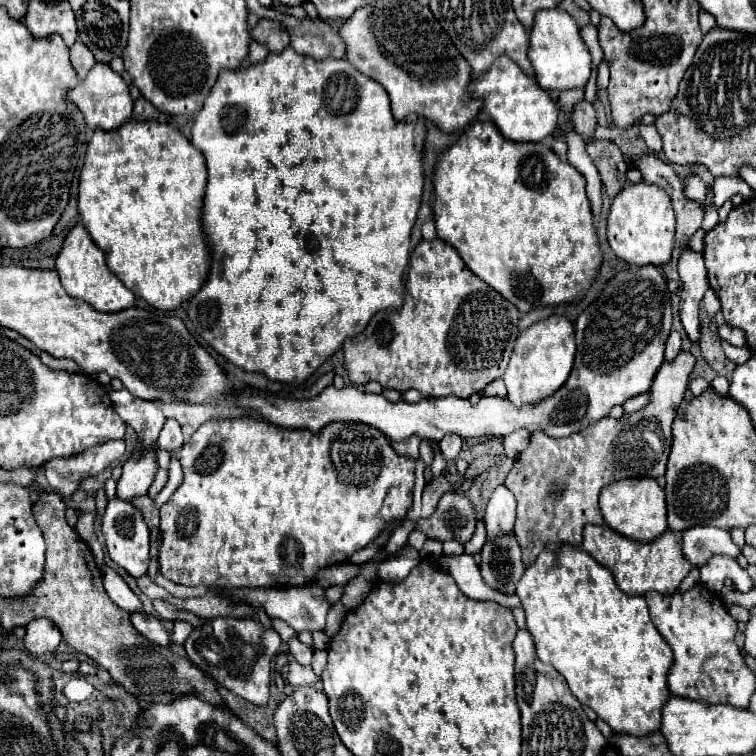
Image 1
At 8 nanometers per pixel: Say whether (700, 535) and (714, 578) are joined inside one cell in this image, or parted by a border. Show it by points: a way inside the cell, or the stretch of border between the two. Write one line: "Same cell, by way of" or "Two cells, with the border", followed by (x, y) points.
Two cells, with the border (698, 567), (701, 566), (701, 564), (707, 562), (709, 558), (712, 558), (716, 555), (730, 556), (731, 558), (735, 559)

